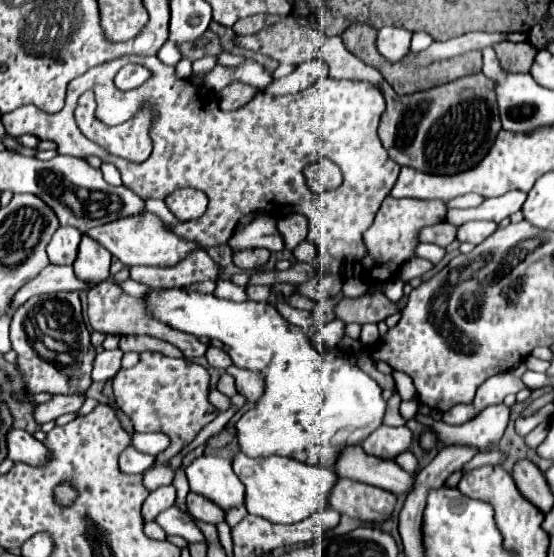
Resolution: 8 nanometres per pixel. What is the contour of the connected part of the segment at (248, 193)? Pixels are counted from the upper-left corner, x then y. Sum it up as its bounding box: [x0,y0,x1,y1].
[66,54,400,260]

